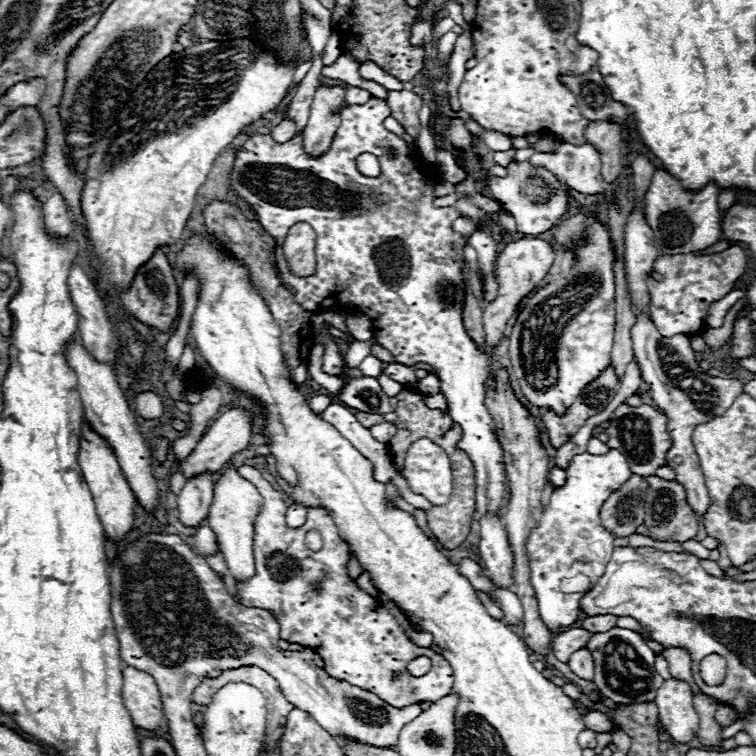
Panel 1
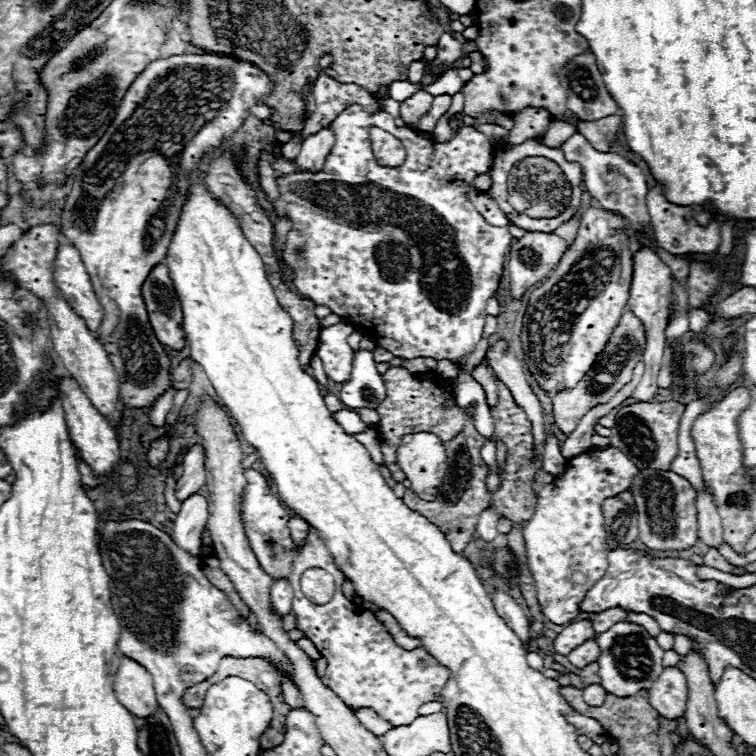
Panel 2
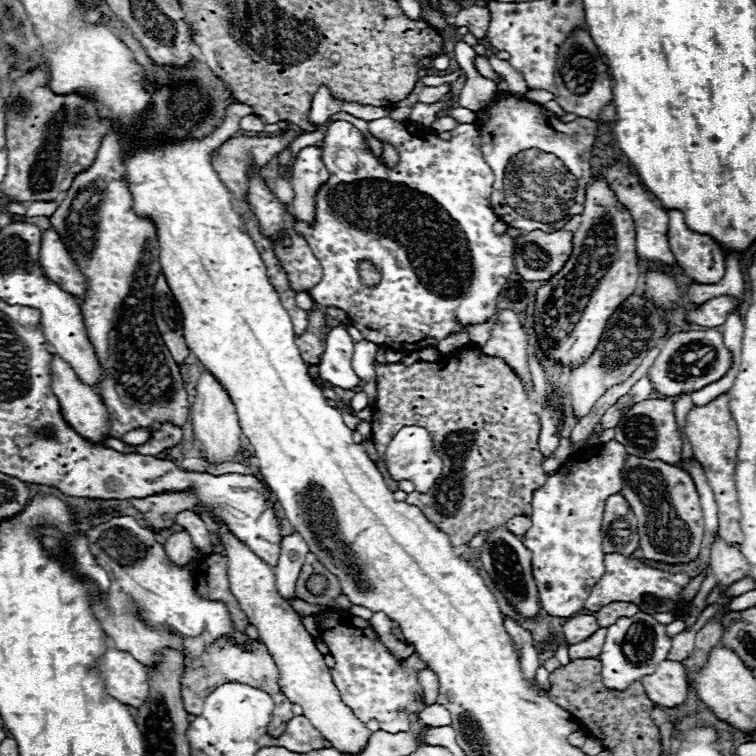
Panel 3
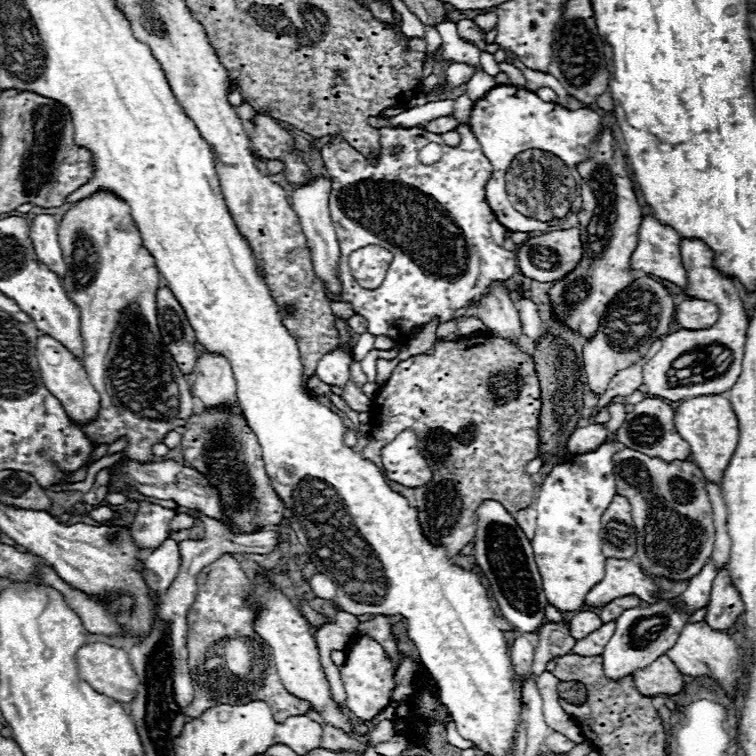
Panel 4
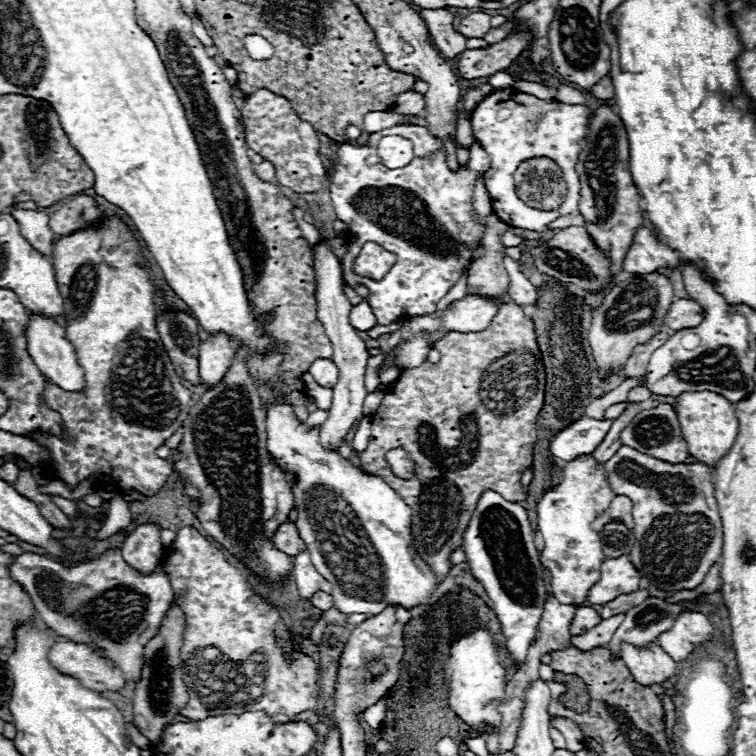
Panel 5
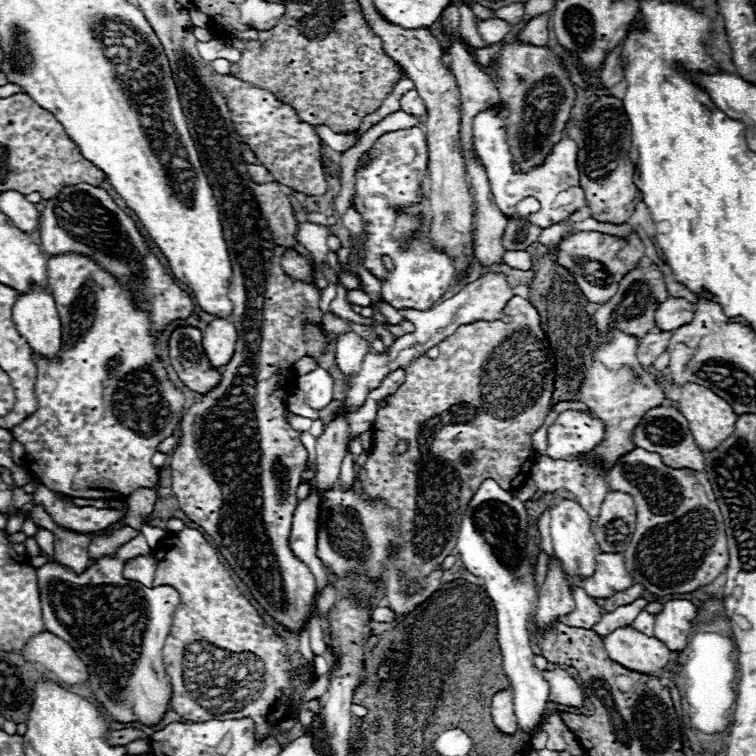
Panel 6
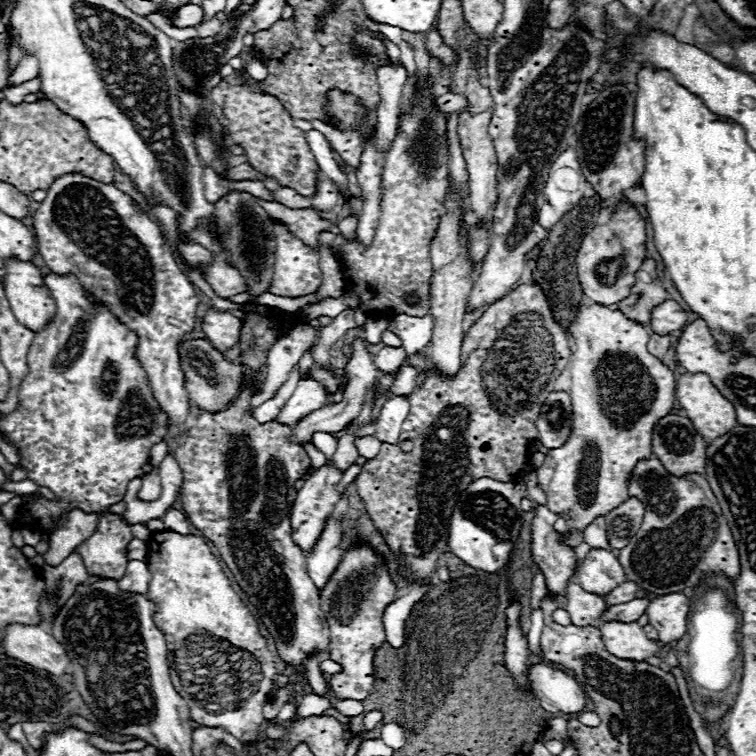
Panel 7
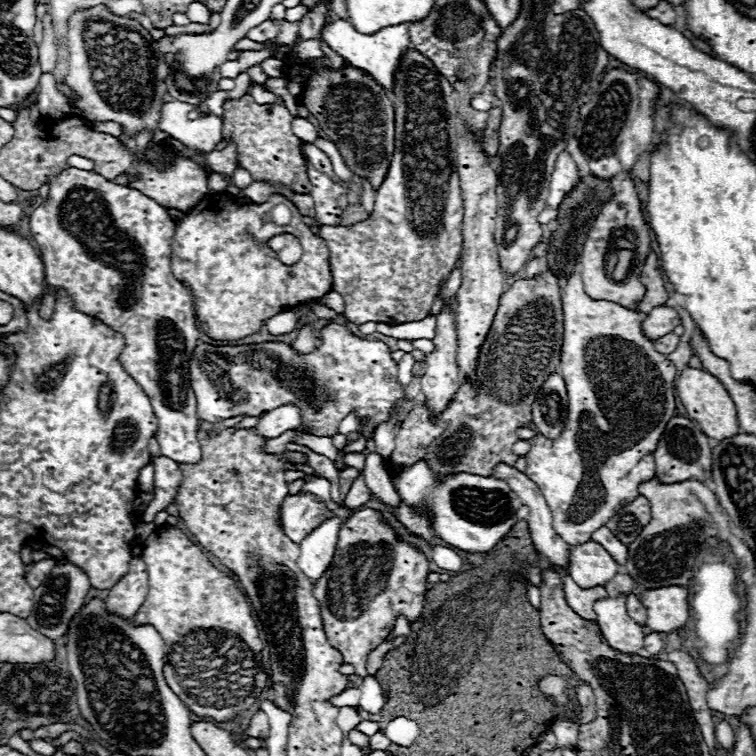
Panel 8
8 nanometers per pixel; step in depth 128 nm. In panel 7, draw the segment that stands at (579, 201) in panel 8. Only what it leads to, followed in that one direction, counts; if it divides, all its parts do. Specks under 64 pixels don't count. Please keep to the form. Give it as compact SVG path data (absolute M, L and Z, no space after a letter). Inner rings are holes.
M590 198L590 200L580 200L568 214L564 214L556 224L554 228L550 228L548 232L548 238L544 240L542 248L540 248L540 256L536 260L536 270L532 272L534 276L534 282L540 284L544 296L548 298L548 304L552 308L552 314L554 314L554 320L560 322L566 330L568 330L568 324L574 322L574 316L580 308L580 304L584 302L584 292L582 292L582 286L576 278L576 264L574 264L574 258L576 258L576 252L580 248L580 242L582 238L594 228L594 220L600 212L600 202L598 198Z

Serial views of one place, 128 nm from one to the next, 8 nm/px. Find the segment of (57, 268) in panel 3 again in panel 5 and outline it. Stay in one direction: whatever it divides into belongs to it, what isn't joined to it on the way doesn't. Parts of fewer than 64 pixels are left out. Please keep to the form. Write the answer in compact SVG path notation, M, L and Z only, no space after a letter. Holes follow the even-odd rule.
M12 208L10 212L16 216L20 224L22 236L36 248L36 252L44 256L52 256L54 252L54 232L48 226L50 216L46 212L36 212L36 210L22 210L22 208Z

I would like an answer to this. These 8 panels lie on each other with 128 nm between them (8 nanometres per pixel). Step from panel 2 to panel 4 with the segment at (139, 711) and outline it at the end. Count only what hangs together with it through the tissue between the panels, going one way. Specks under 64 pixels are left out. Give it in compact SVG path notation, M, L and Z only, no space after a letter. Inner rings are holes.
M88 644L84 648L78 650L76 654L76 662L78 662L78 670L80 670L80 678L86 680L88 684L92 684L92 688L96 688L96 692L114 698L118 702L132 702L136 698L138 692L138 674L134 672L128 654L122 648L114 648L108 644Z

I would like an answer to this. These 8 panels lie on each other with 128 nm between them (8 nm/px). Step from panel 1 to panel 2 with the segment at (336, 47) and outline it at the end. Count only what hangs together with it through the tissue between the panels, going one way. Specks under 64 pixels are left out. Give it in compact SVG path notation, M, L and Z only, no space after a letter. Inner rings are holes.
M324 54L320 58L320 76L314 84L314 100L316 100L316 112L308 120L304 128L304 138L316 130L320 130L324 124L330 124L344 108L352 104L360 104L368 110L378 110L378 100L362 86L356 84L342 84L336 82L326 74L326 68L330 66L332 56Z

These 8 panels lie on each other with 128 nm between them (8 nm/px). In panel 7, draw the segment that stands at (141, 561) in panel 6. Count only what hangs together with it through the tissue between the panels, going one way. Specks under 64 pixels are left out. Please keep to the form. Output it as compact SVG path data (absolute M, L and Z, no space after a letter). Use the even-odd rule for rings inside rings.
M130 560L126 566L126 574L118 580L118 584L126 592L146 592L150 578L152 578L152 574L150 574L146 562Z

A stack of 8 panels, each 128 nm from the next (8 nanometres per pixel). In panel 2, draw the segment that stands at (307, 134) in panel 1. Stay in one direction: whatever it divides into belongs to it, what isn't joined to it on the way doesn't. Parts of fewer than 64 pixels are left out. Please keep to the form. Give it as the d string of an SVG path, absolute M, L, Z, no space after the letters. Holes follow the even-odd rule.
M330 124L324 126L322 130L318 130L316 134L310 134L304 142L302 142L302 150L296 156L296 164L302 170L320 170L324 166L324 160L328 156L328 152L334 146L334 136L332 136L332 128Z

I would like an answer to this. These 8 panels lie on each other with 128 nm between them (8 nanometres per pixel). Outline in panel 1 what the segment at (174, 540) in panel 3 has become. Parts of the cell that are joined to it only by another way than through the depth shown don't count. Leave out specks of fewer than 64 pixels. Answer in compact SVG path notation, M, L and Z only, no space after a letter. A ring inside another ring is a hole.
M202 472L186 480L182 492L176 496L180 522L184 526L198 526L206 516L214 496L216 472Z

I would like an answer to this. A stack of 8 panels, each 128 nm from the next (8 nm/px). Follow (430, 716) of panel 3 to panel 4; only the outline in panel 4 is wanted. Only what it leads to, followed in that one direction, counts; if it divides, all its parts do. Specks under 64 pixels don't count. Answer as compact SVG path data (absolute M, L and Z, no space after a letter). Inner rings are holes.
M452 722L446 724L446 732L448 732L448 742L452 746L456 746L456 748L472 748L472 744L468 744L466 740L460 738L460 734L458 734L458 730L456 730L456 726Z

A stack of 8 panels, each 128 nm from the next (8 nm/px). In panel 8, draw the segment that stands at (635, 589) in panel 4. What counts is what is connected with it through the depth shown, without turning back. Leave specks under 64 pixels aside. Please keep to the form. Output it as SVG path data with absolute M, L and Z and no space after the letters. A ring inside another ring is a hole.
M586 542L570 548L568 574L576 584L580 584L580 588L604 586L618 574L618 570L616 560L598 542Z

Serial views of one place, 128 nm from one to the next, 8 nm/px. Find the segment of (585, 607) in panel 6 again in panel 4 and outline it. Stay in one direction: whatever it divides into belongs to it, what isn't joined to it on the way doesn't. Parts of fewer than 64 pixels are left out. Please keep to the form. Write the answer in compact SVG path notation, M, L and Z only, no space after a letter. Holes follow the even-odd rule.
M576 612L572 616L572 620L568 622L570 628L570 636L574 640L580 640L584 636L588 636L588 632L594 632L596 628L600 628L600 618L594 612Z

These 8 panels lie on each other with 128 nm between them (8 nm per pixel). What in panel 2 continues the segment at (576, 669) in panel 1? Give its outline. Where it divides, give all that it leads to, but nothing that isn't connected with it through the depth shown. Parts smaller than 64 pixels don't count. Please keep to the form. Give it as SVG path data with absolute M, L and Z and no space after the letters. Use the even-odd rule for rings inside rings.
M592 638L592 640L586 640L584 644L580 644L578 648L574 648L574 650L568 654L568 660L570 660L572 666L584 668L584 666L596 662L598 656L600 656L600 648L598 648L596 640Z

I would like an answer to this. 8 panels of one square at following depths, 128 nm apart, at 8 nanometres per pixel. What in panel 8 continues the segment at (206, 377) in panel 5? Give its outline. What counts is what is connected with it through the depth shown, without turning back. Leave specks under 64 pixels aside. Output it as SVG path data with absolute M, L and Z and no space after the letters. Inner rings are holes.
M208 194L192 210L188 210L186 218L180 224L176 224L176 234L172 242L172 272L180 282L188 284L188 288L194 294L200 330L214 340L240 340L248 334L254 334L270 316L286 310L288 306L310 298L322 298L326 292L330 292L332 272L328 256L330 252L324 240L312 234L310 228L302 224L298 208L288 198L274 194L266 204L238 206L234 198L226 194ZM278 204L284 204L292 210L292 222L288 226L278 226L272 220L268 220L268 208L274 208ZM278 234L292 234L300 240L304 254L296 264L282 264L276 252L272 252L266 246L266 242Z

